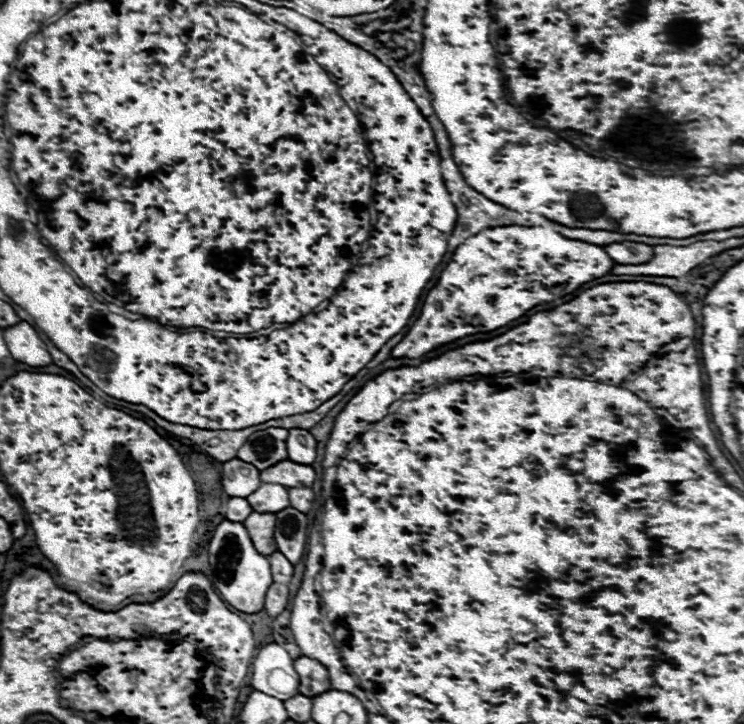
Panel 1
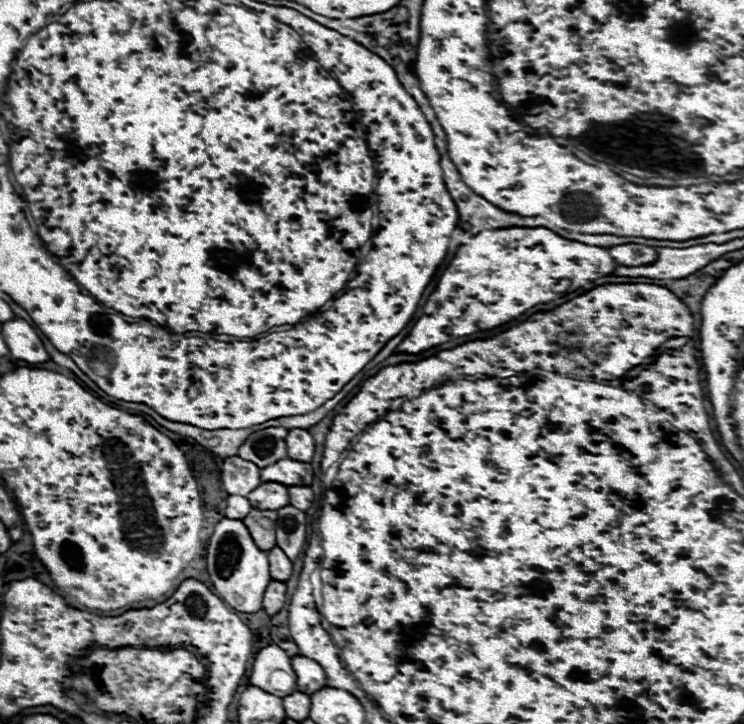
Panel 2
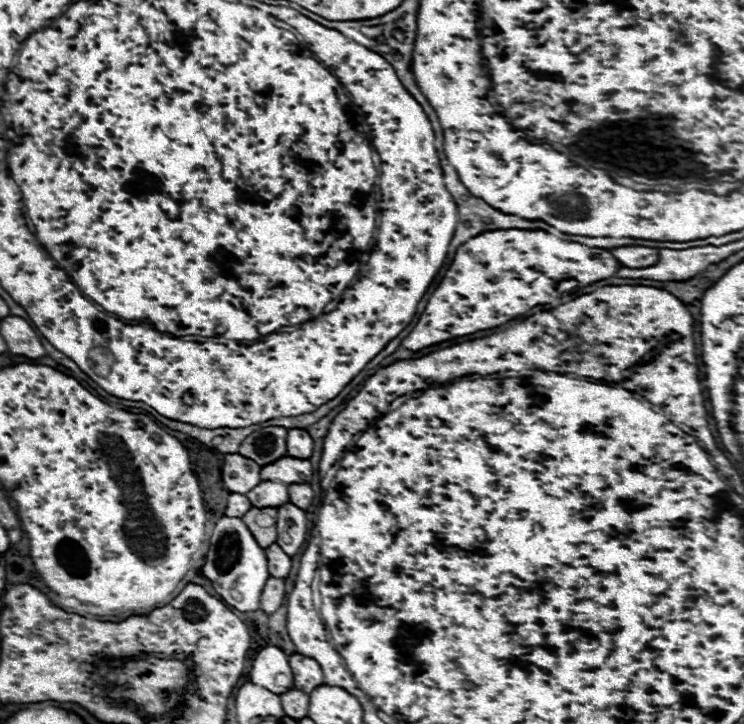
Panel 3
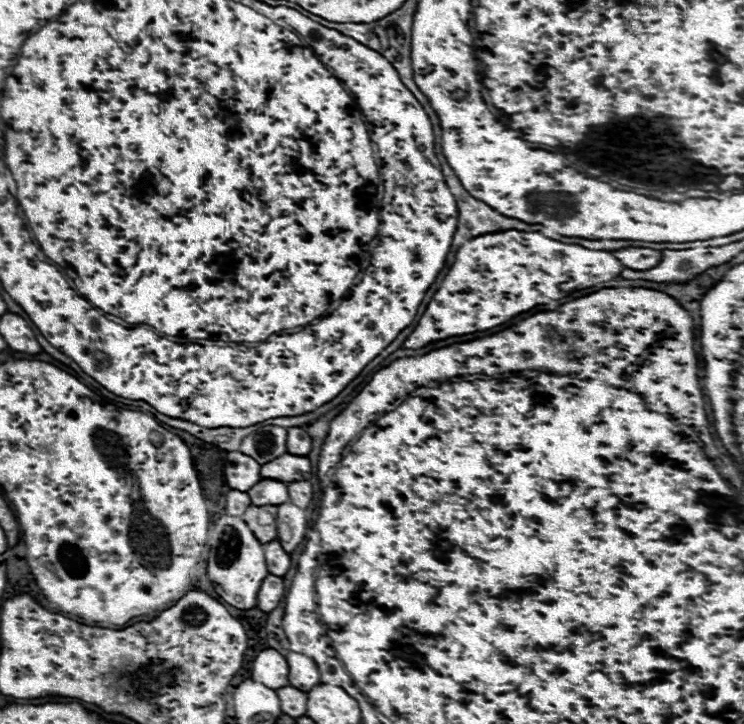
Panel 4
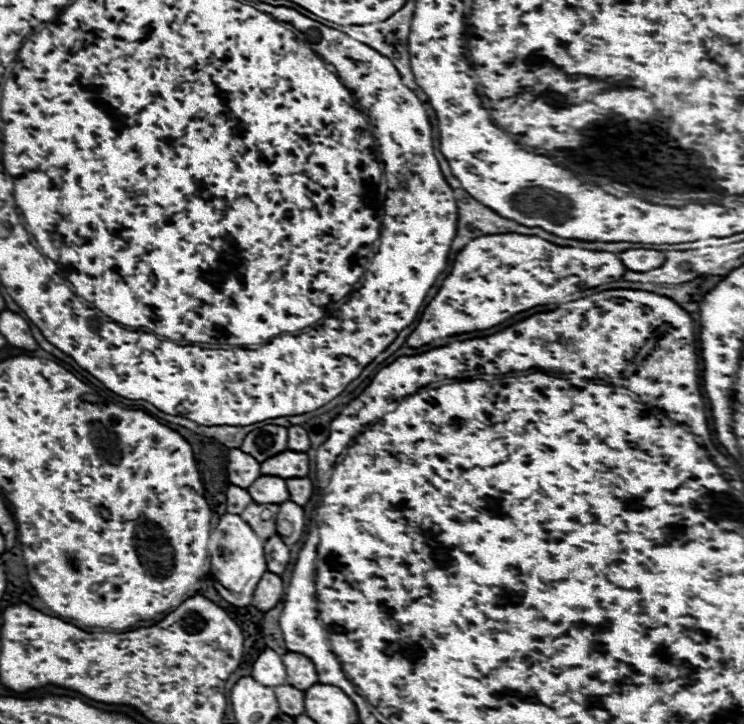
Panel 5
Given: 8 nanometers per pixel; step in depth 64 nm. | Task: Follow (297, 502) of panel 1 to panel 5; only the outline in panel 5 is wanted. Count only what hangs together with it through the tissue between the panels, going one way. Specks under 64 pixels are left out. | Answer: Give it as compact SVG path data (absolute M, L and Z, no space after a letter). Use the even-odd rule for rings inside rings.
M290 478L286 480L290 500L298 502L298 506L306 506L312 496L312 482L308 478Z

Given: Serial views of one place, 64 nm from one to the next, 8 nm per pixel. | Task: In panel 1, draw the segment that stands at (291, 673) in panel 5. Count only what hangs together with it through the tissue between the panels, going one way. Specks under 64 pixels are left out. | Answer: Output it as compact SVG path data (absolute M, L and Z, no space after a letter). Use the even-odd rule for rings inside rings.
M300 656L294 660L294 668L300 676L300 694L302 696L312 698L312 696L318 696L318 694L324 694L330 690L328 670L320 662Z

